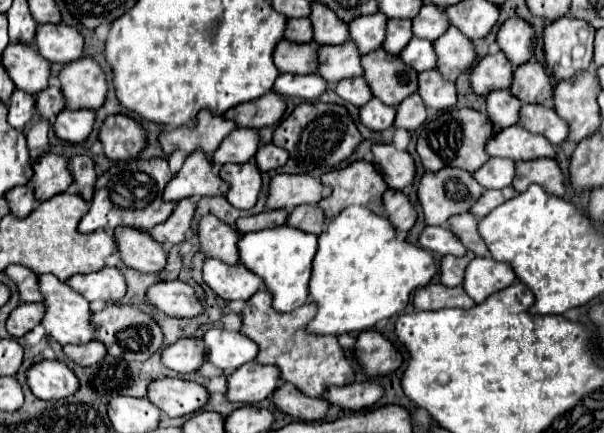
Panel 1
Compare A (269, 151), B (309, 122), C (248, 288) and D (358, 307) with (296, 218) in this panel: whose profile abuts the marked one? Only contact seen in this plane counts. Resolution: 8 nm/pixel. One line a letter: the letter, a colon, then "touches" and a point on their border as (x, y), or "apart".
A: apart
B: apart
C: apart
D: touches (324, 230)

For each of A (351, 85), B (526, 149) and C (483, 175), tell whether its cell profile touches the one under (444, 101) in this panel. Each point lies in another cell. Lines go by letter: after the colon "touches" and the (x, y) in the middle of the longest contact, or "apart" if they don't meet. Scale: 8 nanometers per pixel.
A: apart
B: apart
C: apart

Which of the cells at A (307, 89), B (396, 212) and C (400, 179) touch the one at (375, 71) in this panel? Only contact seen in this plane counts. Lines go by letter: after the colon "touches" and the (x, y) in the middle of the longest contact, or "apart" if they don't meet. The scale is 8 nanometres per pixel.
A: apart
B: apart
C: apart

